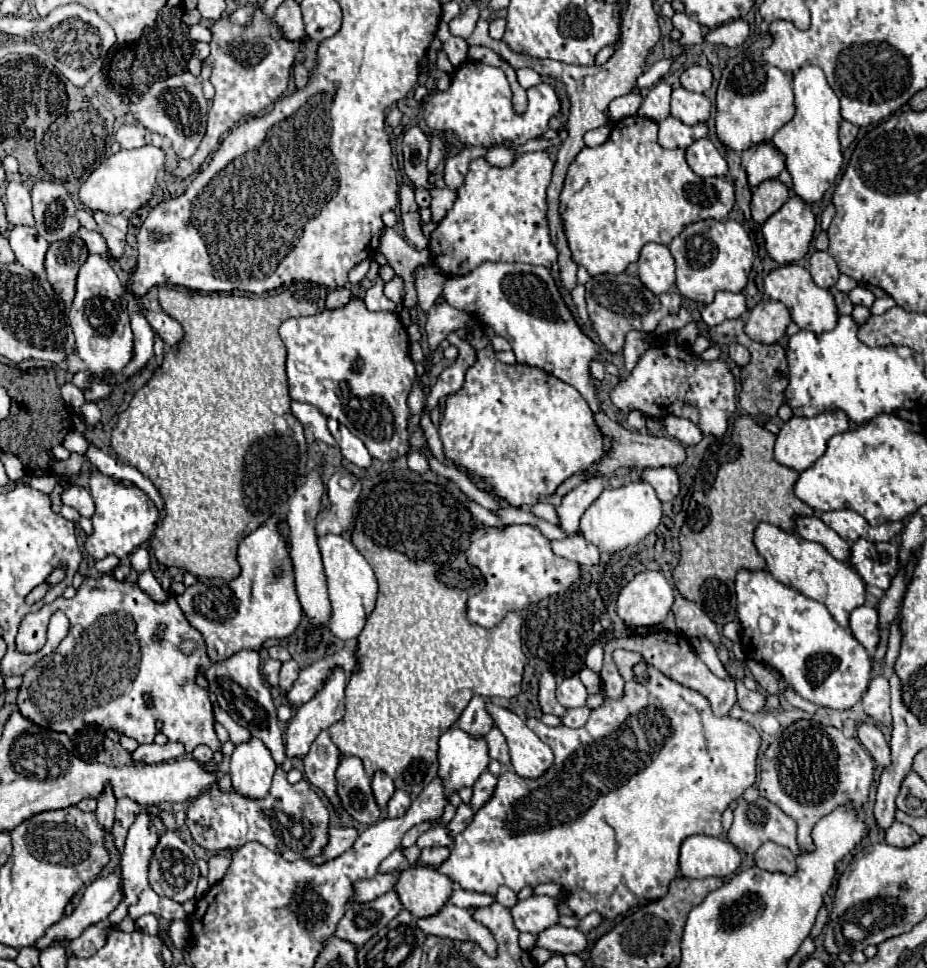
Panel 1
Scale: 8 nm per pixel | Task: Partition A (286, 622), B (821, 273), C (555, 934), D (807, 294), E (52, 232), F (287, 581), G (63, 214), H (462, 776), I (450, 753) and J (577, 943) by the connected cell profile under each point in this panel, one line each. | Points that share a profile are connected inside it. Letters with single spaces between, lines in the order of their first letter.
A F
B
C J
D
E G
H I

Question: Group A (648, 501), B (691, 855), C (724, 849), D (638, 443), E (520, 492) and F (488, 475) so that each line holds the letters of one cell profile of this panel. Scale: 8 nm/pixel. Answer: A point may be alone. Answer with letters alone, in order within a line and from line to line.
A
B C
D
E F

